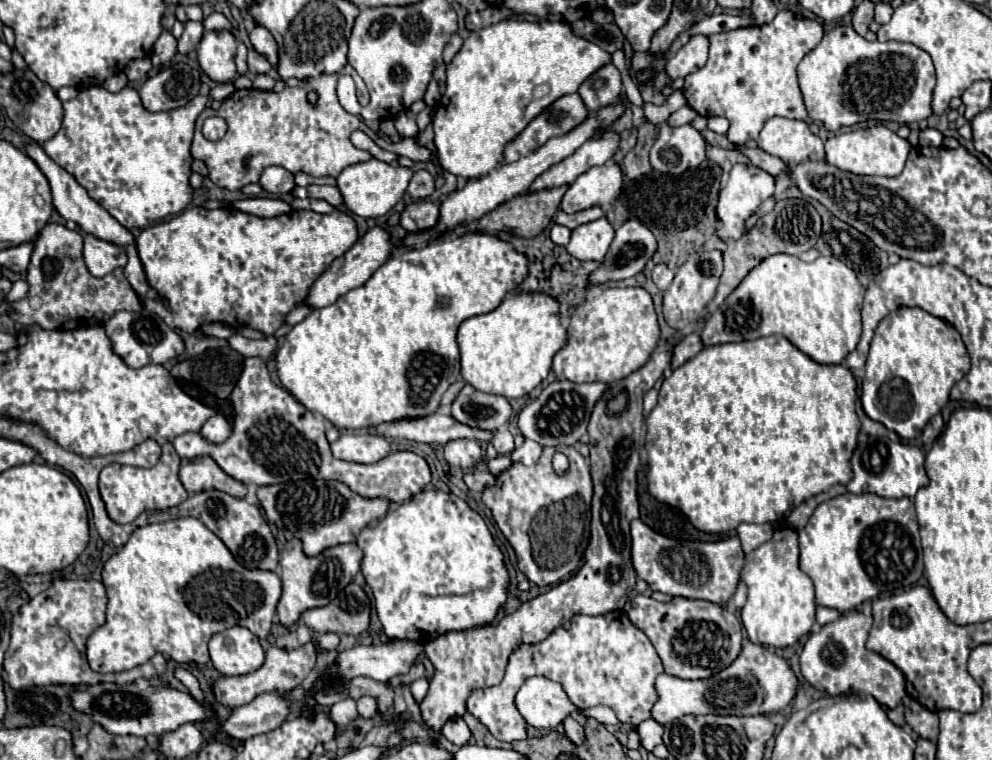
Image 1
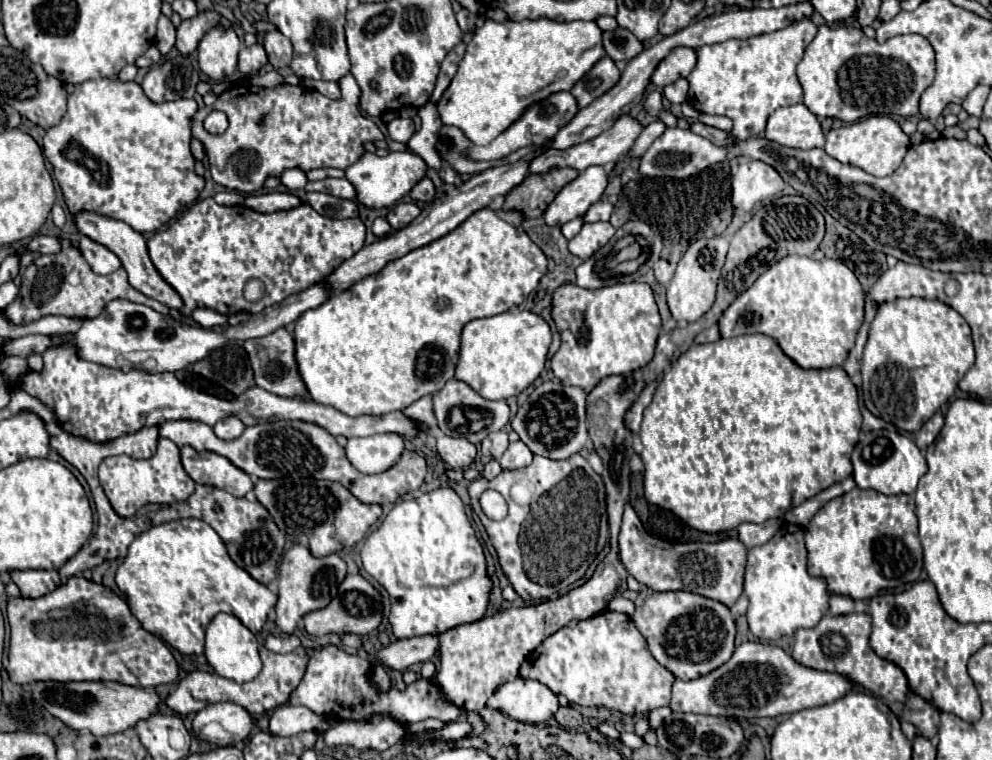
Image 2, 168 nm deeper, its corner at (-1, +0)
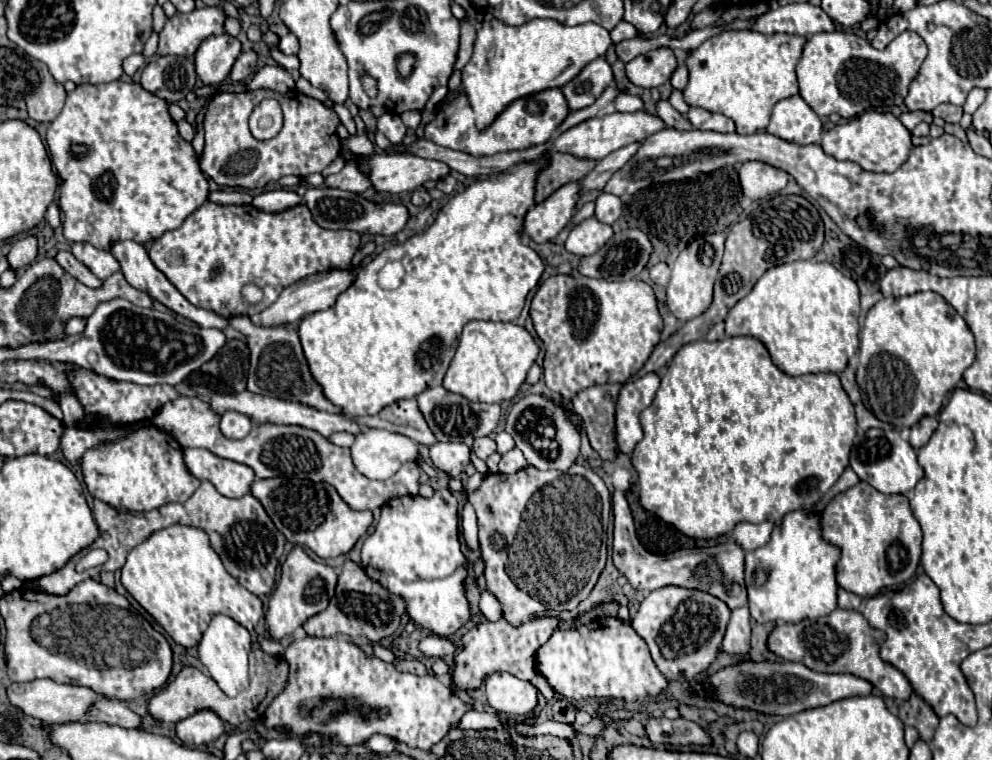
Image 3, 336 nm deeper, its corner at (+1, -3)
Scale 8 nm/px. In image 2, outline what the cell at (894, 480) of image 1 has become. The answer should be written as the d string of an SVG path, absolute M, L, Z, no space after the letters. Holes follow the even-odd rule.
M869 431L861 433L859 443L851 453L853 461L853 479L861 489L875 489L883 495L913 495L917 489L917 481L927 473L925 457L919 447L899 431Z

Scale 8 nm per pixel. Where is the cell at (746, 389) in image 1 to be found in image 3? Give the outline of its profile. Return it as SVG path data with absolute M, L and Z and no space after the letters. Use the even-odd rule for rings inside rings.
M733 336L717 342L697 340L691 344L685 344L673 358L671 364L667 364L667 372L661 378L661 386L655 394L655 400L649 408L641 412L641 428L643 428L643 440L635 446L631 462L639 476L639 500L641 506L647 512L653 512L663 522L673 524L681 534L689 538L717 538L727 532L731 532L739 522L773 522L777 524L785 514L799 510L799 508L811 508L815 502L819 502L825 492L839 480L841 472L849 464L849 452L853 446L857 420L855 420L855 408L845 394L839 376L837 374L805 374L805 376L789 376L781 372L769 358L767 348L751 336Z

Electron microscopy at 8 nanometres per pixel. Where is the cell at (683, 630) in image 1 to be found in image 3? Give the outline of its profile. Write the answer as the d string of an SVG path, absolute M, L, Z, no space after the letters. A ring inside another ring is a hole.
M663 586L653 590L639 606L633 620L635 632L647 642L651 656L667 680L689 680L717 658L719 646L729 622L729 606L703 590L681 586Z

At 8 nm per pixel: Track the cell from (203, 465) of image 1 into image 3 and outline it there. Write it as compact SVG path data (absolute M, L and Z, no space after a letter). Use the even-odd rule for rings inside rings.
M193 448L185 450L185 464L199 480L209 480L223 496L239 498L249 492L255 472L239 462L215 456L209 450Z

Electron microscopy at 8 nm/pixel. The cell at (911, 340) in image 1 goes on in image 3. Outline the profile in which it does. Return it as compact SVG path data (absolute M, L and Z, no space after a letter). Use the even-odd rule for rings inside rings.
M917 292L901 298L881 298L863 320L859 334L859 368L857 384L867 394L873 414L893 424L895 428L913 426L923 416L937 416L943 406L943 396L951 392L961 380L965 368L975 360L975 340L967 322L947 300L935 292Z

